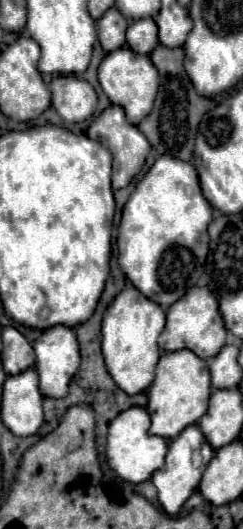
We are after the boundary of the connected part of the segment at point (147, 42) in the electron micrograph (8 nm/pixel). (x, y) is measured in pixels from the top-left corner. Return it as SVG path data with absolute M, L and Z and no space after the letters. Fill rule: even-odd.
M138 19L130 23L126 31L126 41L128 47L134 49L134 53L150 55L154 47L158 45L158 27L152 19Z

